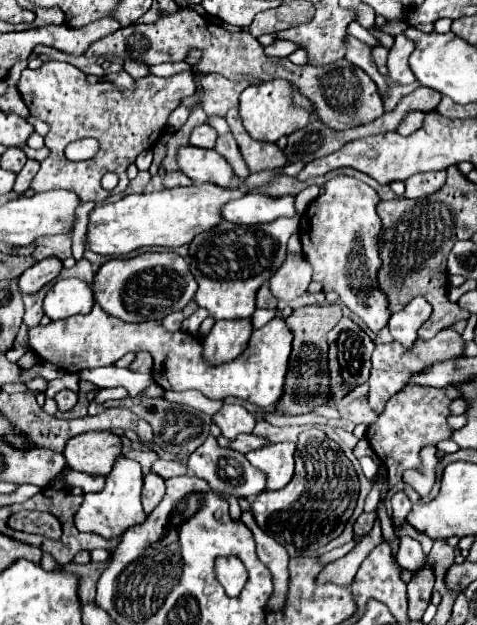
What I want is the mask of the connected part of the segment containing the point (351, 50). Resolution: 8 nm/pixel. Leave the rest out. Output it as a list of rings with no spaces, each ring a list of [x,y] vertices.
[[[349,37],[345,59],[351,61],[353,65],[361,67],[361,69],[375,81],[375,85],[377,85],[381,97],[387,97],[387,89],[389,89],[389,85],[387,85],[385,77],[377,71],[375,63],[373,63],[373,57],[371,57],[371,49],[369,49],[363,41],[359,41],[359,39],[355,39],[355,37]]]

